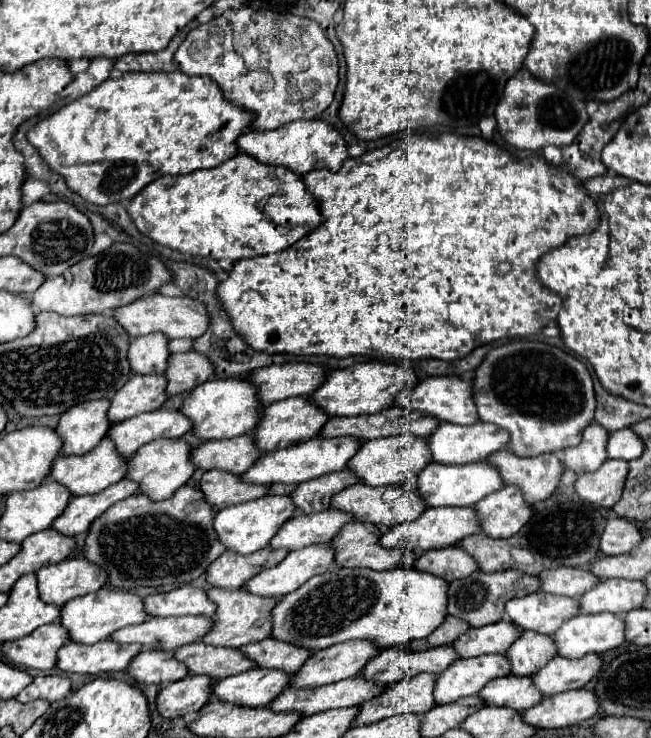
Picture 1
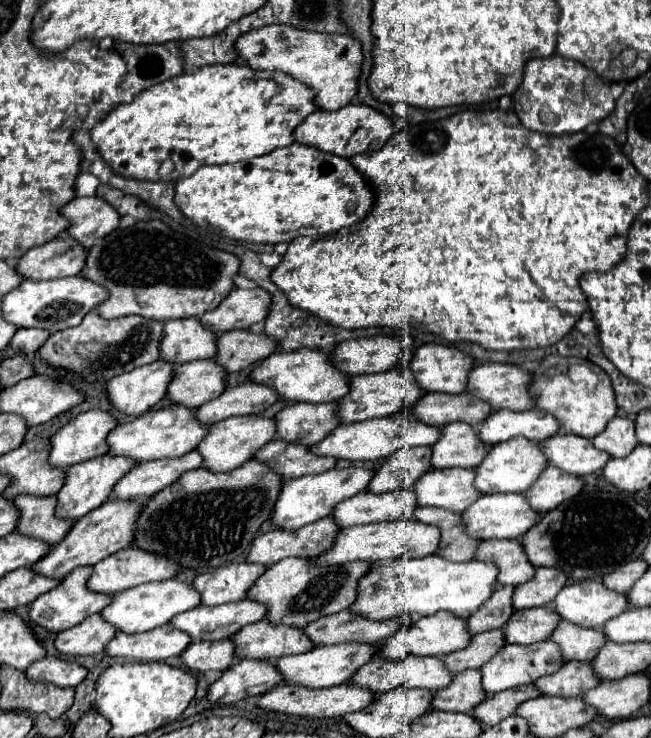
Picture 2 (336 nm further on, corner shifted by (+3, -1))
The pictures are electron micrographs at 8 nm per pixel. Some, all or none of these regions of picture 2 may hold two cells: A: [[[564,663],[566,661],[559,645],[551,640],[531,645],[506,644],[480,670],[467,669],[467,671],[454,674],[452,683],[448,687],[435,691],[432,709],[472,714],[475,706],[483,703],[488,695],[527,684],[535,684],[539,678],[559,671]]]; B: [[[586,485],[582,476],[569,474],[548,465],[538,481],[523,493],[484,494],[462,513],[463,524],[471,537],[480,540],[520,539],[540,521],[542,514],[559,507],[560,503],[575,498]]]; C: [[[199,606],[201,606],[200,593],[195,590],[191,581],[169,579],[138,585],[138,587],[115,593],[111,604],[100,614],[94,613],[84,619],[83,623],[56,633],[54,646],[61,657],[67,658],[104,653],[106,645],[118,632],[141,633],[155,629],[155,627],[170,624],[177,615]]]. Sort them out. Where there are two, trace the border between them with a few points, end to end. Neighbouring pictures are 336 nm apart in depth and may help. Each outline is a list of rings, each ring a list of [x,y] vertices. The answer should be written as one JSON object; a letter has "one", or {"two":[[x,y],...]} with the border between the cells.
{"A":{"two":[[480,669],[482,688],[488,694]]},"B":{"two":[[524,494],[530,506],[542,513]]},"C":{"two":[[100,613],[109,622],[118,631]]}}

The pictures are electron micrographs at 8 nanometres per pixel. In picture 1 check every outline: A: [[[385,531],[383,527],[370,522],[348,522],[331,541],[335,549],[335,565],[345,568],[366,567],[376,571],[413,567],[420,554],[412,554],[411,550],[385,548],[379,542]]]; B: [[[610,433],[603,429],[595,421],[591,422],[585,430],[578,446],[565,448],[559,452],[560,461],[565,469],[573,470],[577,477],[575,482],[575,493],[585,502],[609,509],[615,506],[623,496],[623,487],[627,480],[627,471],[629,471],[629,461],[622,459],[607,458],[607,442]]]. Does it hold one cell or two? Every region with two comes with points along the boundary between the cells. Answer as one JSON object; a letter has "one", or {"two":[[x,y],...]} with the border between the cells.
{"A":"one","B":{"two":[[609,459],[606,459],[596,469],[576,474]]}}

